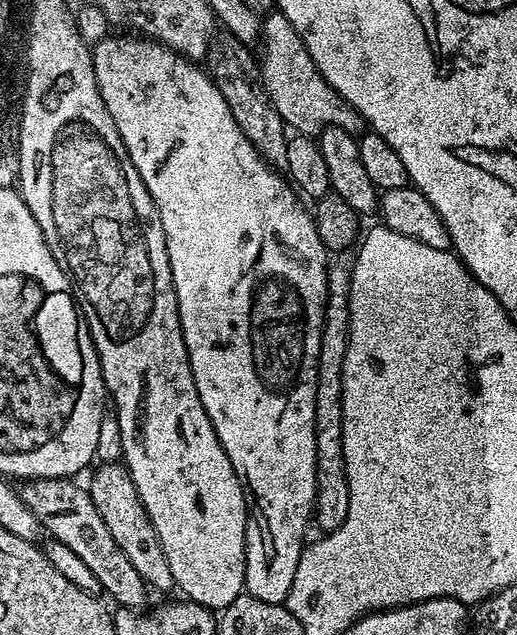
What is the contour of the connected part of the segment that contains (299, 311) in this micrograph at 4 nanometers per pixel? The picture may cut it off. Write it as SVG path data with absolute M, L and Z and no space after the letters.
M110 35L105 37L98 45L92 46L91 52L93 55L93 66L95 67L95 79L99 83L99 91L103 95L103 103L107 103L107 111L111 111L111 119L115 123L115 127L119 131L119 135L123 139L123 143L127 147L127 155L131 159L131 163L135 167L135 171L139 171L139 175L143 179L143 183L147 187L147 191L151 195L151 199L155 203L155 207L159 211L159 219L163 223L163 235L167 243L167 255L171 263L171 275L173 276L173 286L175 287L175 295L177 296L177 306L179 307L179 319L181 320L181 330L185 336L185 346L189 352L189 362L191 363L191 371L195 379L195 387L199 391L199 399L203 403L203 407L207 411L207 415L211 419L211 423L215 427L215 435L219 439L219 443L223 447L223 451L227 451L227 459L231 459L231 467L235 467L238 477L241 478L248 496L257 504L257 509L261 512L261 517L265 520L265 529L269 532L269 541L273 544L273 554L269 557L269 570L265 573L265 586L261 590L256 590L256 596L260 600L265 600L271 604L282 604L285 598L288 597L293 580L295 579L295 571L302 568L301 554L306 548L307 540L305 541L305 532L308 531L309 525L311 529L311 522L314 520L313 504L315 503L315 383L317 382L317 360L319 359L319 339L321 338L321 328L323 327L323 319L325 318L325 300L327 299L327 275L329 274L329 265L325 256L327 250L325 244L319 239L319 231L313 222L313 214L308 208L304 209L301 206L302 198L295 192L294 186L274 166L270 165L268 161L263 160L259 155L259 151L255 151L255 147L247 139L247 135L243 135L243 131L239 127L239 123L235 123L235 119L231 115L231 111L227 107L227 103L223 99L223 95L219 91L219 87L214 83L213 78L209 76L208 72L200 64L194 63L188 57L182 57L174 49L169 49L166 45L161 45L158 41L152 39L142 39L137 35L125 35L129 37L116 37Z

